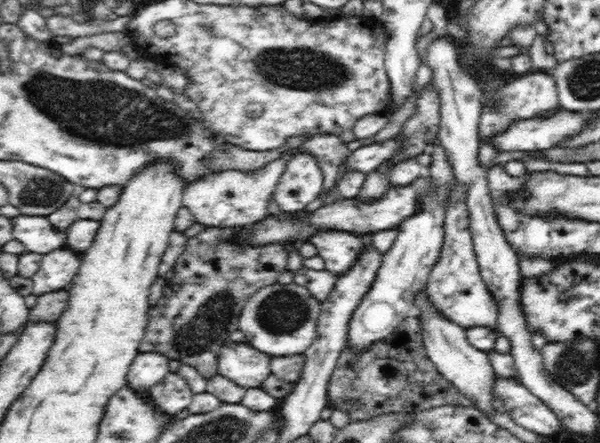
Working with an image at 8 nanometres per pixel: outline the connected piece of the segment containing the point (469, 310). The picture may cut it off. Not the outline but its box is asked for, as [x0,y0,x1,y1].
[426,182,511,353]

